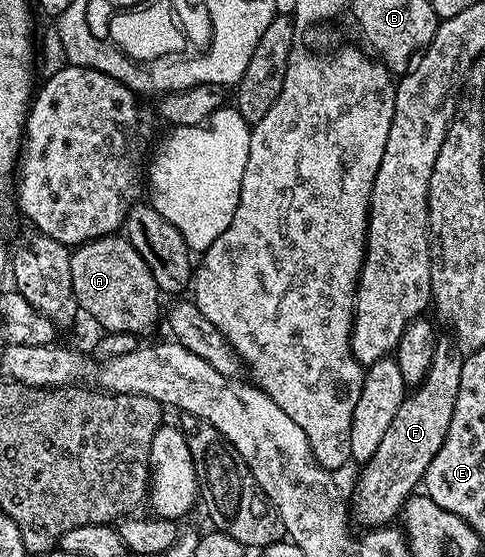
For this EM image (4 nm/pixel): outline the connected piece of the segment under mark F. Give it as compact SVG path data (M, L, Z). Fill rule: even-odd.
M440 336L433 347L429 371L419 385L404 396L403 406L393 415L377 451L366 458L367 466L355 481L355 490L349 493L349 513L364 530L387 527L403 512L403 505L420 488L433 455L441 451L441 443L449 433L457 391L461 391L461 367L464 350L454 336ZM455 340L455 341L454 341Z

